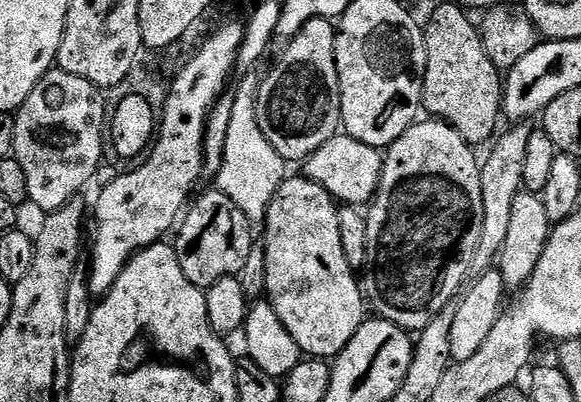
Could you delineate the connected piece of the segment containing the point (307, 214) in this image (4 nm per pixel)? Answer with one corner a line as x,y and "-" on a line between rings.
287,176
284,181
277,188
276,194
272,198
272,202
268,206
267,217
265,219
265,227
267,226
267,231
264,232
263,238
261,238
261,244
265,248
265,268
267,269
267,289
265,291
266,301
270,302
273,312
277,312
277,316
281,316
281,324
285,324
285,328
289,328
289,336
293,336
293,340
297,340
300,350
303,351
304,355
309,358
322,358
324,360
333,360
337,355
342,352
345,348
345,344
349,344
349,340
353,340
353,336
357,332
357,328
361,328
365,321
365,313
363,314
363,306
365,310
365,295
360,282
357,277
356,271
352,270
349,266
348,260
345,260
344,249
341,246
341,228
339,227
339,211
340,207
337,205
334,198
332,198
331,193
325,188
321,188
321,184
317,184
313,180
309,180
306,176
298,176
299,178
293,178
293,176

